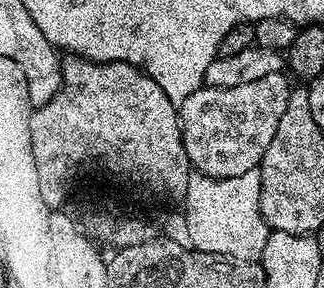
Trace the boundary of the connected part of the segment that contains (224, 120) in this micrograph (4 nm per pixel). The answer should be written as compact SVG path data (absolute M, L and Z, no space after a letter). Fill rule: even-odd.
M286 72L270 73L265 75L265 79L238 87L204 87L178 102L179 134L192 170L204 177L232 177L258 169L259 160L265 155L265 147L269 147L273 134L277 132L277 123L281 123L281 115L285 111L285 103L289 103L292 88Z

